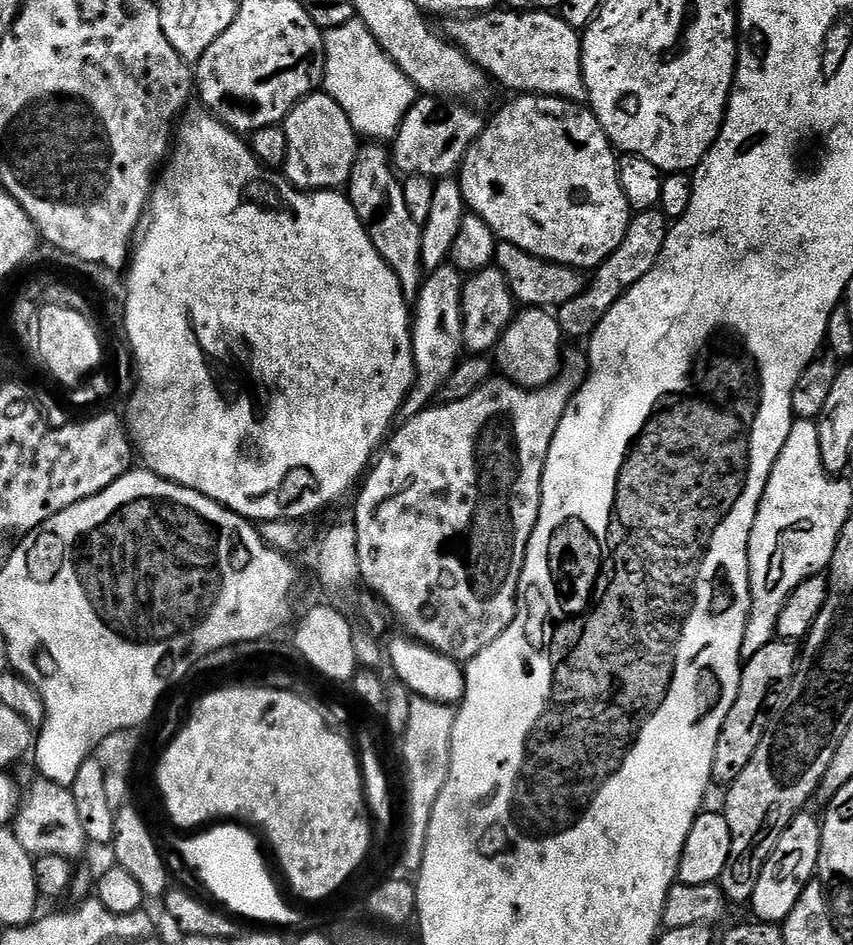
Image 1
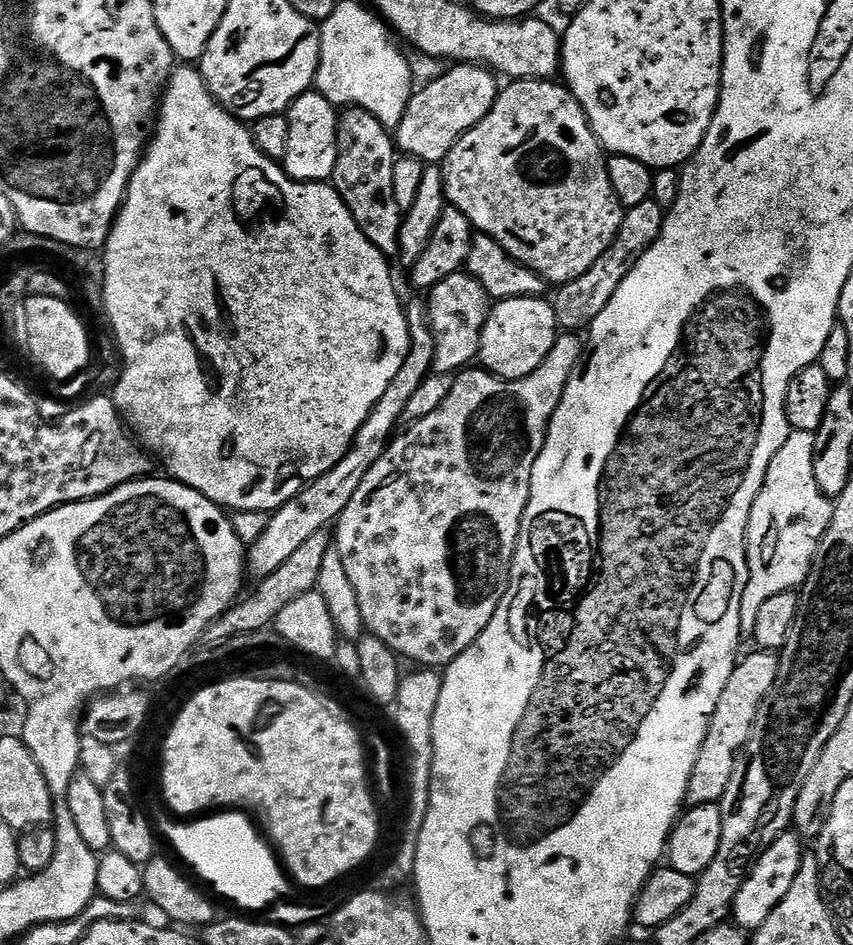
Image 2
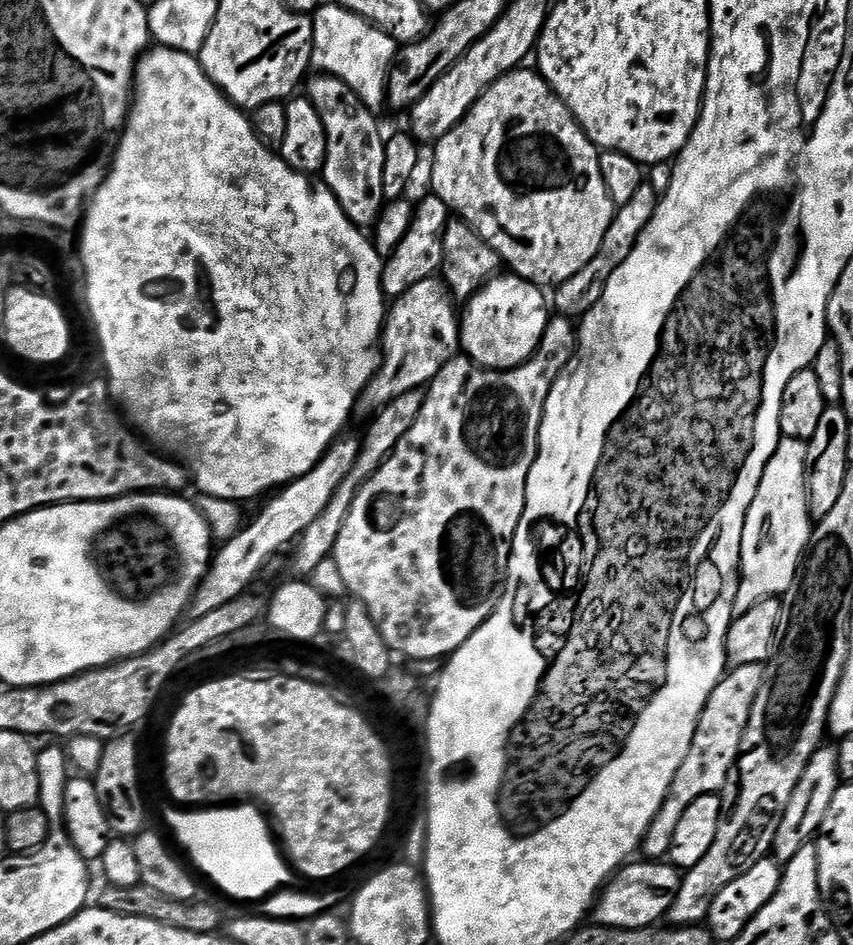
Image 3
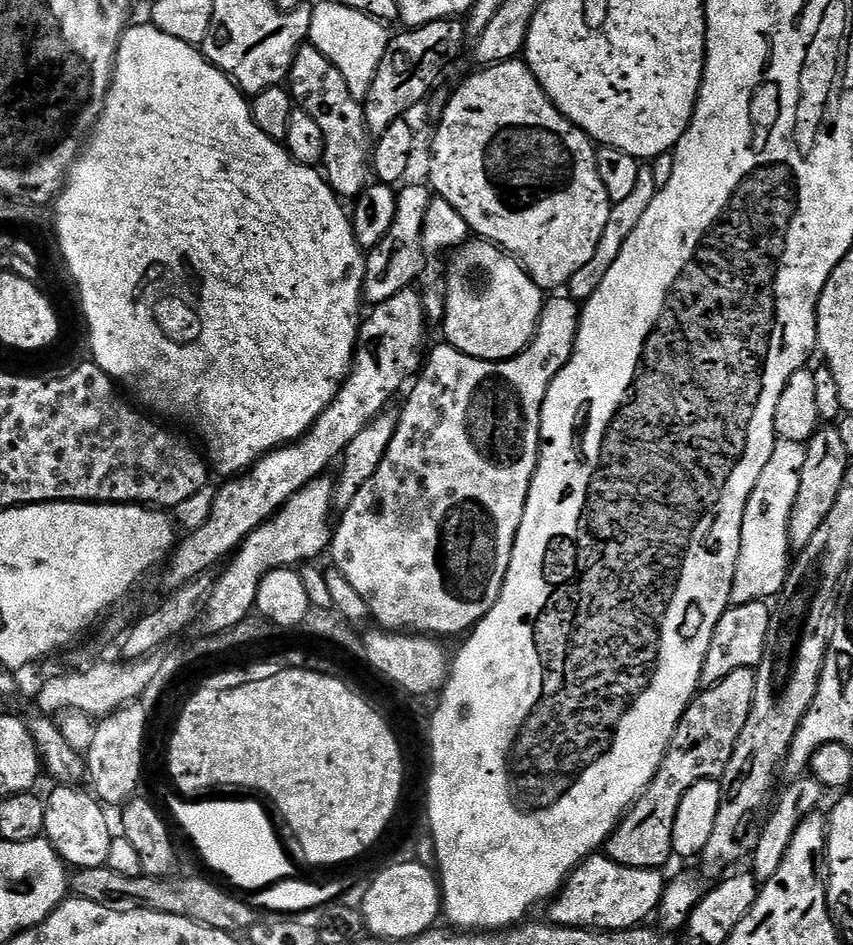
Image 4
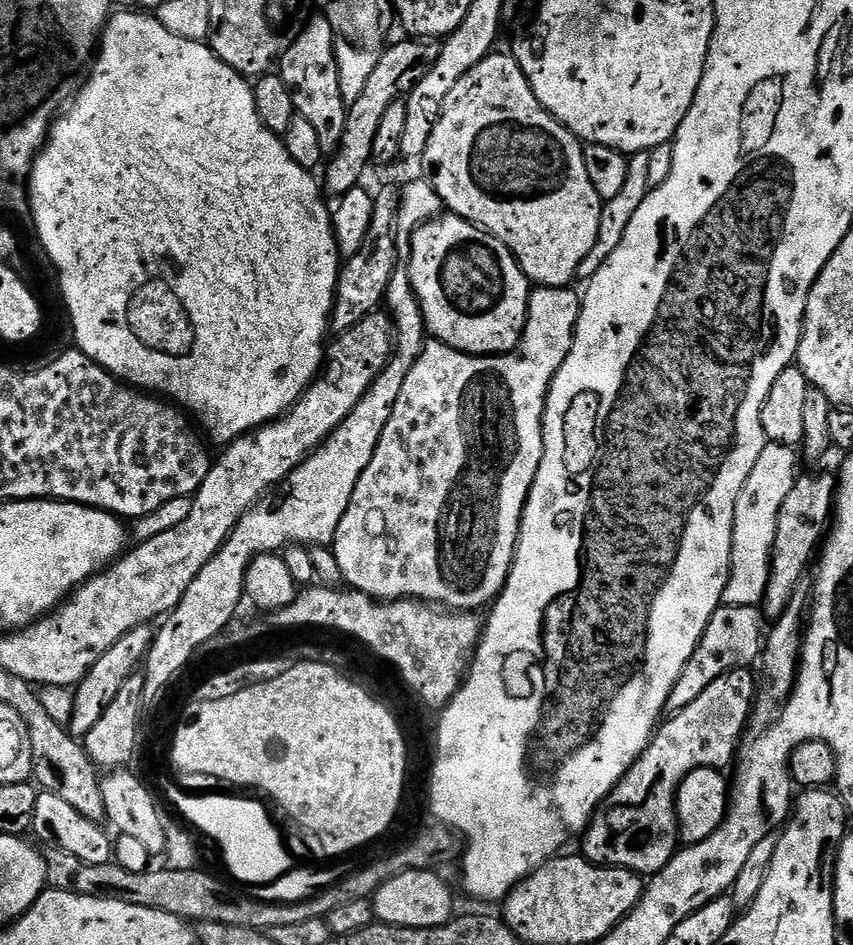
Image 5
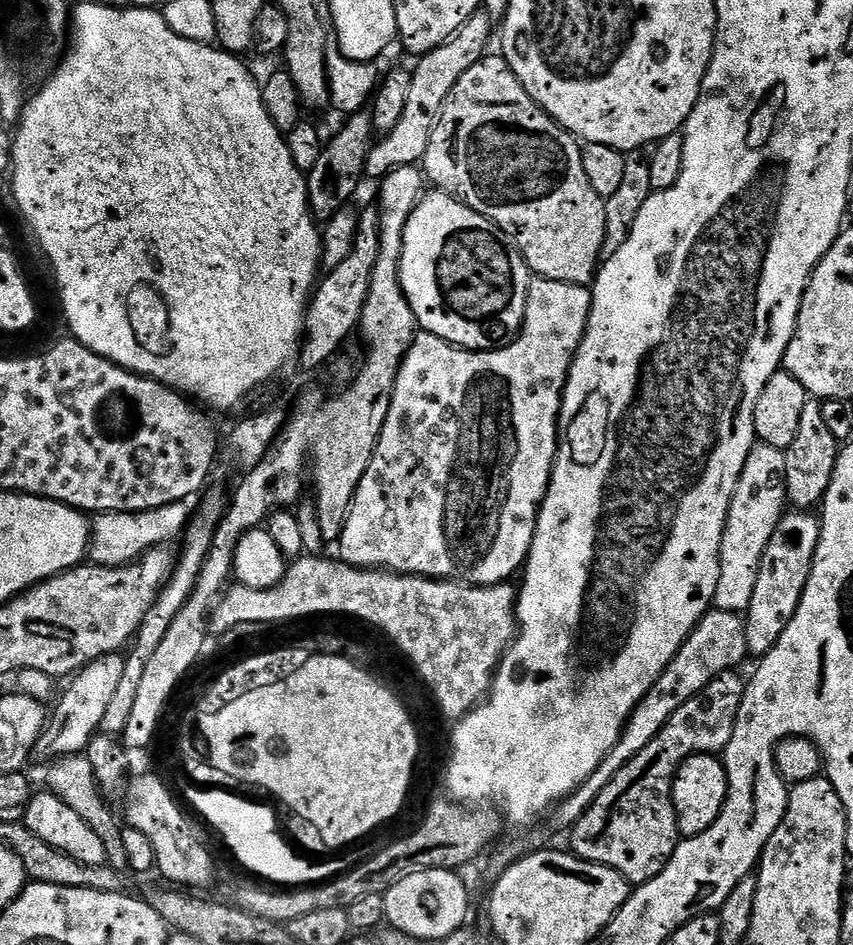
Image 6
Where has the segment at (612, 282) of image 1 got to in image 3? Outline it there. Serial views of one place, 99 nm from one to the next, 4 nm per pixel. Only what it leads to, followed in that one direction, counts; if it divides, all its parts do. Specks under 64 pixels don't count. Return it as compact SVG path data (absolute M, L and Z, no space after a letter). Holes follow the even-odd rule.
M645 182L642 186L638 186L638 190L630 197L630 202L617 207L614 218L610 222L610 230L606 230L606 238L602 238L602 246L598 246L598 254L594 254L594 258L590 258L590 262L586 262L586 266L578 270L578 274L574 274L574 278L566 278L566 282L555 285L554 308L559 315L583 318L596 305L598 298L602 298L602 290L606 290L606 282L610 274L614 274L614 270L618 270L618 266L626 262L642 230L646 230L646 222L654 218L657 199L658 193Z

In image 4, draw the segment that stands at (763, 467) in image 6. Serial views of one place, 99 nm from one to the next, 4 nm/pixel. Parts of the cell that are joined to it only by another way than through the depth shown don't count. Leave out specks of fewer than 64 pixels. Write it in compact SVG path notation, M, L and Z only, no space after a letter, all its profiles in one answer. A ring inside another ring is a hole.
M777 439L774 454L770 454L770 462L766 462L766 466L762 469L762 478L758 478L758 486L754 486L746 506L746 516L742 518L742 538L745 542L751 541L751 543L747 545L746 551L741 550L738 554L736 581L732 587L733 605L749 604L750 601L757 598L775 597L786 582L790 567L789 553L784 551L785 553L780 552L776 556L776 580L772 580L770 573L763 572L763 568L768 564L768 560L764 556L768 556L772 552L771 546L768 545L771 540L784 542L788 539L788 527L790 526L788 515L790 510L794 510L794 498L798 498L798 482L800 481L802 462L806 462L805 445ZM754 516L760 517L757 520L752 520ZM752 540L756 544L752 544ZM748 552L752 555L749 560Z

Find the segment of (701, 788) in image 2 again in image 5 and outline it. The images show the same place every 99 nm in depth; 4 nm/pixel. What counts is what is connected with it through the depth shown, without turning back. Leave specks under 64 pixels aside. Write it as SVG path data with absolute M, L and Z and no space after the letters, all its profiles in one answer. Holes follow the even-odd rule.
M731 668L729 672L723 672L714 678L714 682L710 682L710 686L706 686L706 690L702 690L702 694L698 694L698 698L694 698L694 702L690 702L690 706L686 706L686 710L669 715L657 727L648 748L636 759L631 770L620 779L616 789L592 817L588 831L582 837L584 859L591 860L593 864L628 868L637 874L661 872L672 861L678 851L676 791L686 774L699 768L724 770L735 758L736 747L744 736L744 727L750 724L758 699L758 676L754 673L752 668Z

